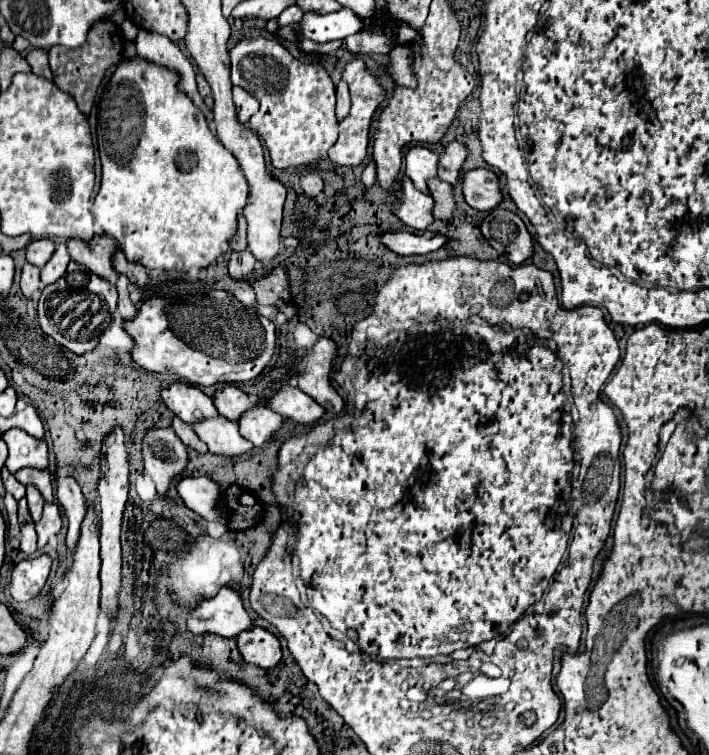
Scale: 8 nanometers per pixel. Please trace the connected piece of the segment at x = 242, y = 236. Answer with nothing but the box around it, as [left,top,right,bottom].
[231,216,247,252]

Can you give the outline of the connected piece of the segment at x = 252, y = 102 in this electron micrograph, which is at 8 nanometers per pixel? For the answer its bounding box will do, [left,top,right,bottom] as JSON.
[233,86,259,124]

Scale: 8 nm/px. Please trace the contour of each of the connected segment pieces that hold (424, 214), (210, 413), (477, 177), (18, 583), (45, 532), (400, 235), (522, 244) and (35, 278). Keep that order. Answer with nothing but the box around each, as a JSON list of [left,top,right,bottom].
[[393,176,435,230],[161,384,219,424],[463,168,503,212],[11,554,51,602],[37,502,61,548],[381,232,449,256],[505,214,535,266],[21,264,39,298]]

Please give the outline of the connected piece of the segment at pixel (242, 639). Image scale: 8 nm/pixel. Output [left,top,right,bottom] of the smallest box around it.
[237,628,281,668]

